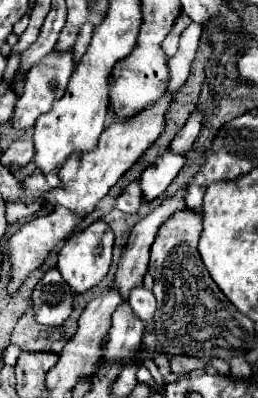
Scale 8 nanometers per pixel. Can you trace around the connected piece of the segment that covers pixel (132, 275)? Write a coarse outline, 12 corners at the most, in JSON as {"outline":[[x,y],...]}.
{"outline":[[184,192],[168,196],[132,228],[112,282],[128,302],[144,282],[150,244],[160,224],[184,208]]}

